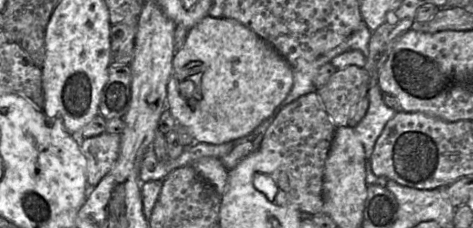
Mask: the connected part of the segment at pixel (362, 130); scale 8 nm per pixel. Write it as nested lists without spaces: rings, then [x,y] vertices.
[[[374,83],[369,87],[368,90],[368,100],[369,105],[367,112],[365,116],[362,118],[362,120],[357,124],[357,126],[354,128],[355,132],[362,143],[365,151],[365,168],[366,168],[366,162],[370,160],[370,157],[372,155],[372,152],[374,150],[375,143],[382,133],[386,123],[395,115],[396,111],[384,103],[383,100],[383,93],[380,90],[378,83]]]

